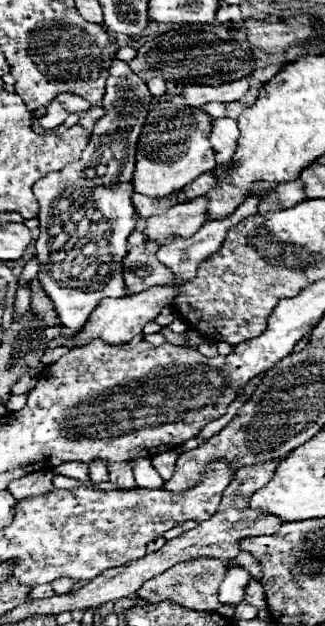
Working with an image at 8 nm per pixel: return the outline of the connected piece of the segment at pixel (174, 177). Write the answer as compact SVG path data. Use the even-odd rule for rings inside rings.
M171 101L155 105L147 115L147 125L143 127L137 143L137 163L131 181L135 193L147 197L167 197L169 193L181 191L201 173L211 171L215 167L215 157L209 145L209 131L211 117L201 109L173 105Z

